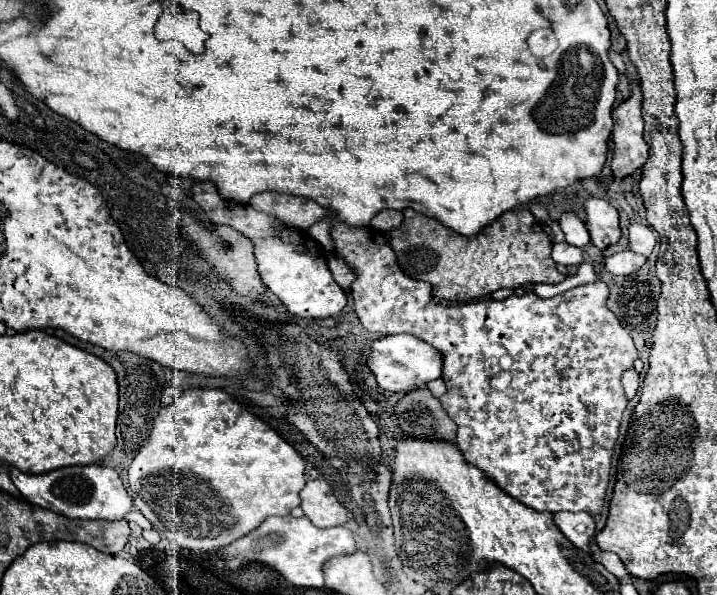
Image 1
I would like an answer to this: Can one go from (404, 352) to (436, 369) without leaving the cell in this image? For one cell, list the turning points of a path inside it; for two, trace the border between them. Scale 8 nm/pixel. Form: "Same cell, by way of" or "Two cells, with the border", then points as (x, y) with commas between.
Same cell, by way of (411, 358)

